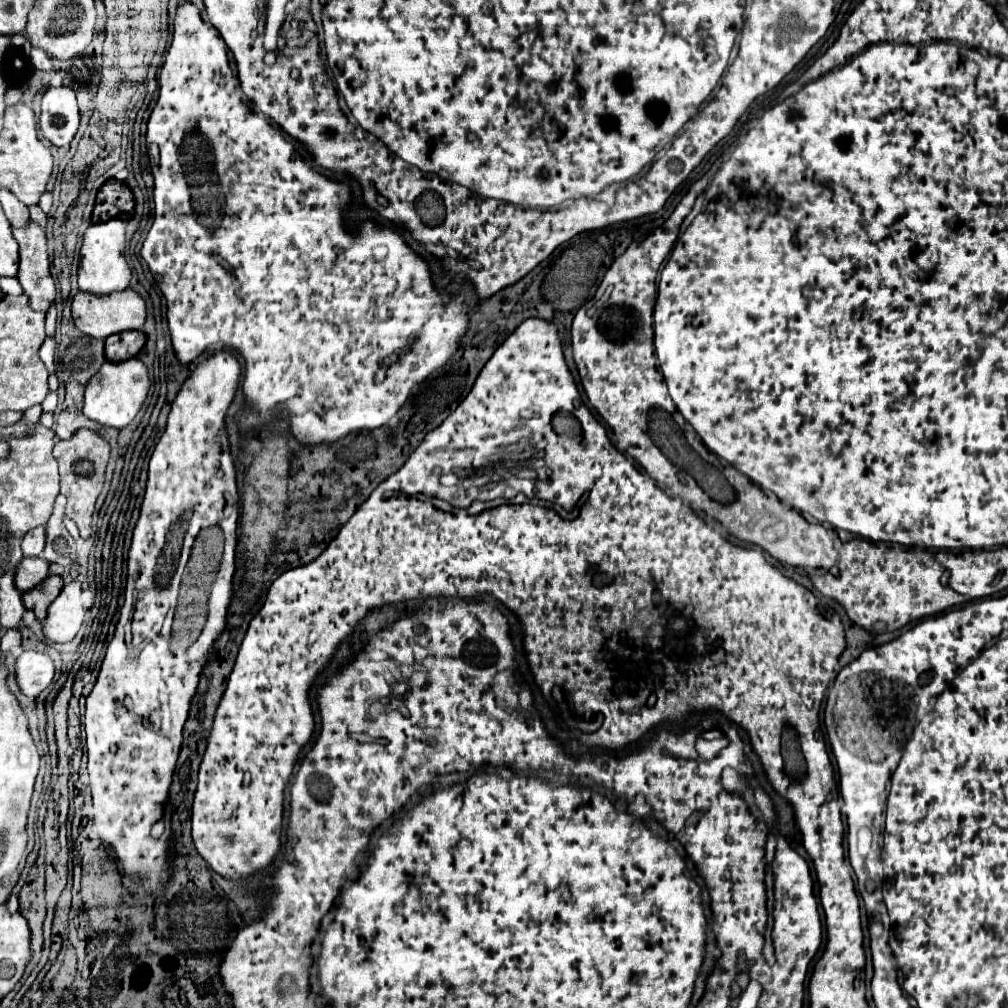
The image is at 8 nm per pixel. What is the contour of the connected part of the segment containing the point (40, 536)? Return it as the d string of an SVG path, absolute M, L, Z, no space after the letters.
M35 527L23 537L21 549L23 549L25 557L37 557L37 555L43 553L43 545L45 545L45 529Z

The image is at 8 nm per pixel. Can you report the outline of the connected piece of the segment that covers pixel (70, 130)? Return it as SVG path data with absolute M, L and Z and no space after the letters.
M49 87L41 101L41 131L57 147L69 145L79 127L79 107L71 87Z

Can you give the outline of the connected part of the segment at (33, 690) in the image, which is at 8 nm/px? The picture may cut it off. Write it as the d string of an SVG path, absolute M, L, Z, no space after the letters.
M25 651L17 659L15 667L17 667L17 683L29 699L37 699L37 695L51 685L55 675L55 665L51 657L39 651Z

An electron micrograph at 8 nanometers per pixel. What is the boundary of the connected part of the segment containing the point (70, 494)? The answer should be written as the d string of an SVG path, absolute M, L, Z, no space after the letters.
M79 429L71 439L55 443L53 455L59 461L61 493L67 497L67 517L77 523L81 537L87 539L91 535L91 515L95 511L95 501L105 485L105 467L111 455L111 445L95 431Z

